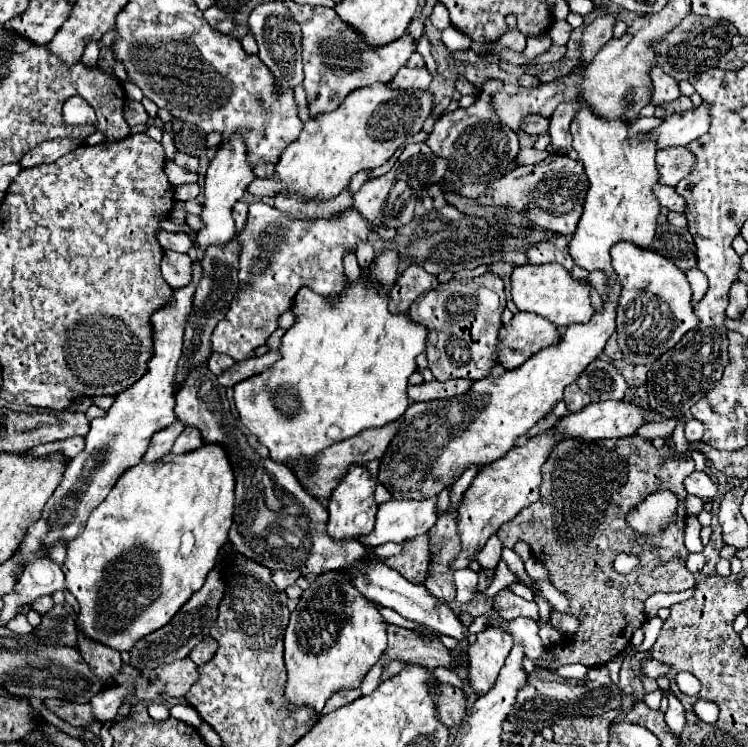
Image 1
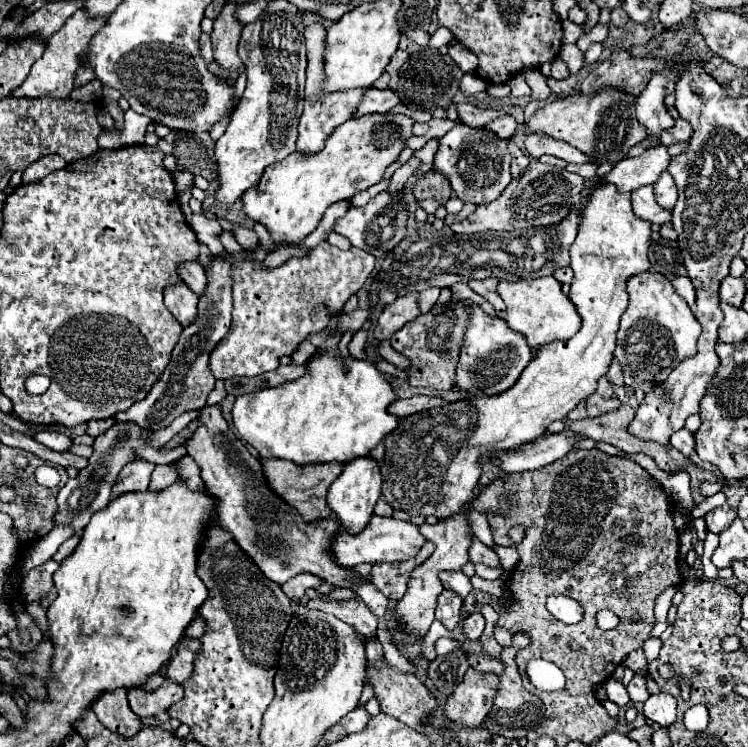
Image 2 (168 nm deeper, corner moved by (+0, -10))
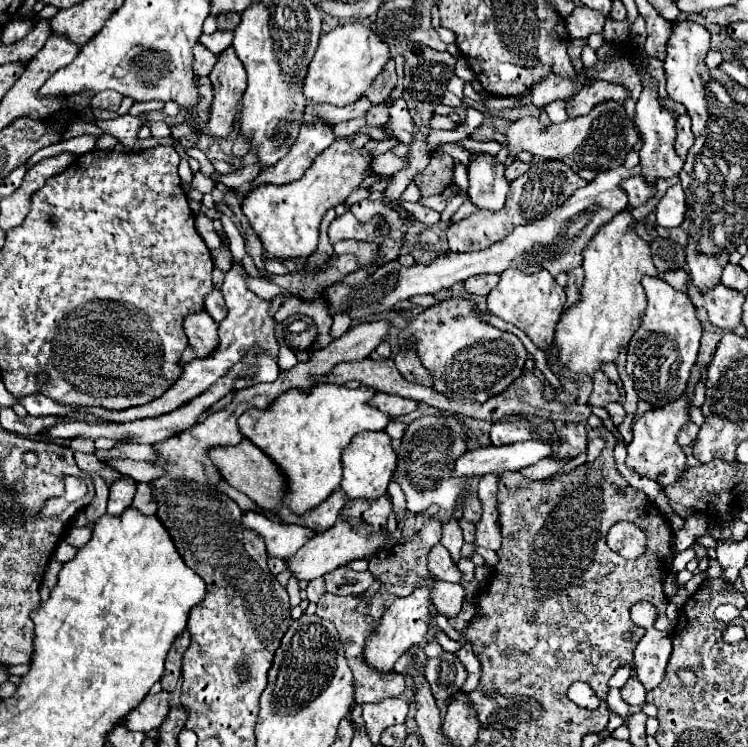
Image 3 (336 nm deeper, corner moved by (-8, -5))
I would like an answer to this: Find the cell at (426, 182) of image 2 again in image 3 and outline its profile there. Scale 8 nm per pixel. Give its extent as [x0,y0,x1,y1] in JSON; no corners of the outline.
[414,151,454,197]

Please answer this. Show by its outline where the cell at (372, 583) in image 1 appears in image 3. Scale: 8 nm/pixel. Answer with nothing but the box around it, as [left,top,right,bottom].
[242,509,316,561]

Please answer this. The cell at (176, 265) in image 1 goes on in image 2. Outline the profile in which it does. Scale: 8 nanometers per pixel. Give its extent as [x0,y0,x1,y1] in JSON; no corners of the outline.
[164,284,198,328]

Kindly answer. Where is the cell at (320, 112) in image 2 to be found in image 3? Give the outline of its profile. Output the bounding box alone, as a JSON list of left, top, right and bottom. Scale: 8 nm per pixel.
[252,121,334,187]

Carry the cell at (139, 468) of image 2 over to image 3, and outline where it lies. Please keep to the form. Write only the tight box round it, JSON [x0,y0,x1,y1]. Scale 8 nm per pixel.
[108,475,136,515]

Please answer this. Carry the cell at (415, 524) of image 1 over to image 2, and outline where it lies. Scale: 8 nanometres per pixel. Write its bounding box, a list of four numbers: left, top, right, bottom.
[332,516,424,568]

